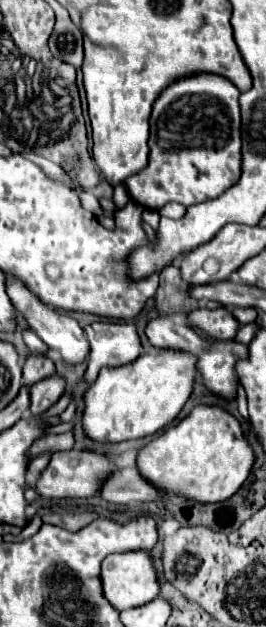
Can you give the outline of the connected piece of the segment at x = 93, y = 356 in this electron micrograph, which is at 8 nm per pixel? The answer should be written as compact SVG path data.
M93 322L85 328L91 344L89 368L85 380L91 384L103 366L125 366L143 354L141 338L135 324L127 322Z

